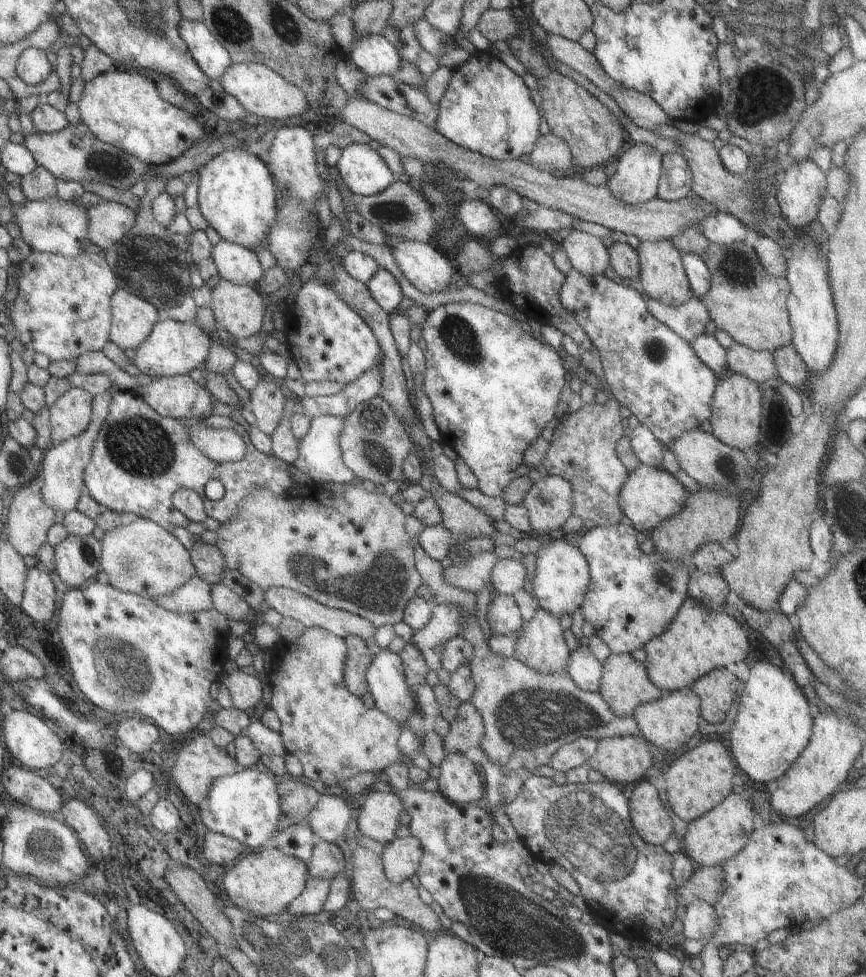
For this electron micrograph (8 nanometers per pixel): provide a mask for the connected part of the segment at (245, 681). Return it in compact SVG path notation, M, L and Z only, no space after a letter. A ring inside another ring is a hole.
M237 669L224 676L222 684L228 690L232 706L236 709L250 712L261 701L261 686L255 675Z

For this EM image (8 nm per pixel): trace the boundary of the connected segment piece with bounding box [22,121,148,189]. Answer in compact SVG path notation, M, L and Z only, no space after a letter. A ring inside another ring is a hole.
M80 121L77 124L67 123L58 131L50 133L22 133L22 145L31 153L33 160L40 167L48 170L61 180L95 181L116 189L129 189L131 184L147 174L148 165L134 156L97 140L91 131Z

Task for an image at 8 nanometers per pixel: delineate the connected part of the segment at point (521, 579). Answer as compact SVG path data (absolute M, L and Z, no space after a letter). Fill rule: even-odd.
M497 559L490 570L489 582L493 588L503 595L512 595L527 584L527 572L520 560L517 559Z

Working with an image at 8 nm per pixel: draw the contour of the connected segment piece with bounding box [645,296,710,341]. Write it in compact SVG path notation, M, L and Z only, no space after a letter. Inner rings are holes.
M691 298L682 305L666 305L653 299L645 302L646 311L661 324L668 326L679 338L690 341L703 335L710 318L701 301Z

